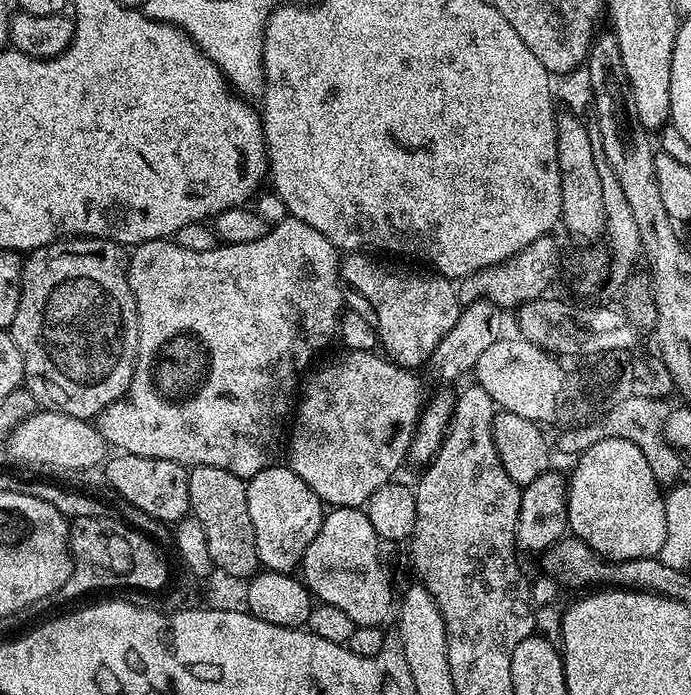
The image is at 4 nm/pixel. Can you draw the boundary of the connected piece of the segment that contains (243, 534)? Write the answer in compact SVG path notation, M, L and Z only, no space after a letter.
M198 466L189 471L188 485L190 514L202 522L202 530L206 530L206 546L210 546L213 565L245 581L255 576L260 568L260 559L254 538L254 522L250 522L250 506L246 506L247 483L230 474L230 470Z

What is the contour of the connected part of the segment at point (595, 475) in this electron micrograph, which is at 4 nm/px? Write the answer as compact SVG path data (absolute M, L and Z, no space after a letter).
M606 438L591 444L585 452L580 453L573 464L576 465L572 468L572 477L569 475L566 480L566 507L568 509L568 527L571 535L577 536L582 542L586 542L586 546L590 546L608 562L637 560L643 556L657 557L666 539L665 493L662 491L662 485L654 478L654 473L651 472L650 465L646 463L646 457L642 455L642 450L638 450L638 446L634 446L634 442L626 442L626 438Z

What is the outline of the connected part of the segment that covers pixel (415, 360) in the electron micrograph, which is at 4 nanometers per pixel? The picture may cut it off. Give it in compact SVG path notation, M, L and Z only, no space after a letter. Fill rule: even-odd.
M357 250L341 259L340 287L344 289L344 303L374 326L383 355L404 368L419 369L419 364L427 365L431 361L438 342L458 322L462 305L456 297L457 285L435 271L411 272L396 264L383 264L372 256L375 255Z

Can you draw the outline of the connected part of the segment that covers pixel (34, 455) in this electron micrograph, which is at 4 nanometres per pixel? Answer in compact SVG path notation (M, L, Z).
M37 410L19 424L8 436L6 447L9 458L20 464L41 464L44 468L65 468L68 472L100 466L106 460L106 445L95 423L47 410Z

